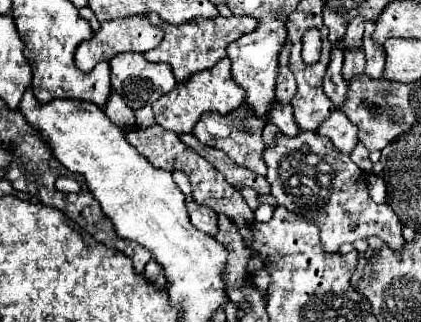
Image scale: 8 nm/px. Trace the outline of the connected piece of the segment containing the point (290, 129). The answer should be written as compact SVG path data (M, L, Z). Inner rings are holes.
M276 103L272 113L270 113L270 123L278 125L278 129L284 135L288 135L288 137L296 137L300 133L300 127L294 123L292 105L280 105L280 103Z

